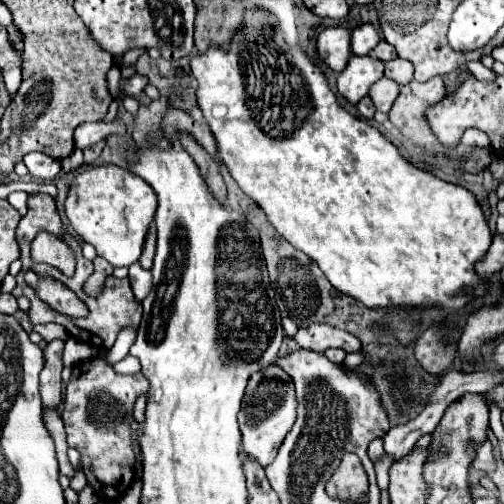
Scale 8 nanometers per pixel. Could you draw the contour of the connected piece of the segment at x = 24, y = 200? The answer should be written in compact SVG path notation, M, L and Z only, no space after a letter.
M24 191L10 193L10 195L8 195L8 203L10 203L20 215L26 215L26 211L28 211L28 193L24 193Z

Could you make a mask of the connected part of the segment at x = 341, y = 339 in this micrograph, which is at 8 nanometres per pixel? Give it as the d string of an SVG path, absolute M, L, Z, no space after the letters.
M306 325L300 327L298 335L294 341L310 351L324 353L330 347L338 347L346 353L358 353L362 351L362 343L352 335L342 329L334 329L332 325Z

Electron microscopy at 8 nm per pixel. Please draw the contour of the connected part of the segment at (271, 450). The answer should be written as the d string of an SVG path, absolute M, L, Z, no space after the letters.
M270 365L254 373L248 381L246 397L242 399L242 409L238 413L244 453L254 457L262 467L274 461L278 447L296 423L296 407L298 399L294 391L294 381L286 375L286 371L278 369L278 365Z

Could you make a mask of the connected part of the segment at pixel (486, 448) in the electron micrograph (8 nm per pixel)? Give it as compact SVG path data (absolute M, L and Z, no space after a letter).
M486 441L482 447L478 447L478 455L476 455L476 459L474 459L472 465L474 465L478 471L482 471L482 473L490 473L490 471L494 469L492 447L490 447L488 441Z

